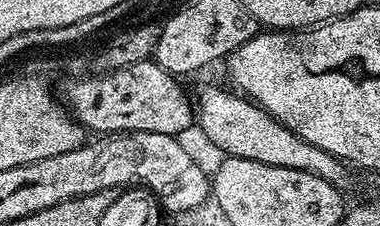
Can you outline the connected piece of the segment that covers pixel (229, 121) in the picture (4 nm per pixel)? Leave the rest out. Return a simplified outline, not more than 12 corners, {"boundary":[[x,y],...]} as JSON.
{"boundary":[[205,83],[194,122],[224,156],[346,188],[333,153],[238,93]]}

